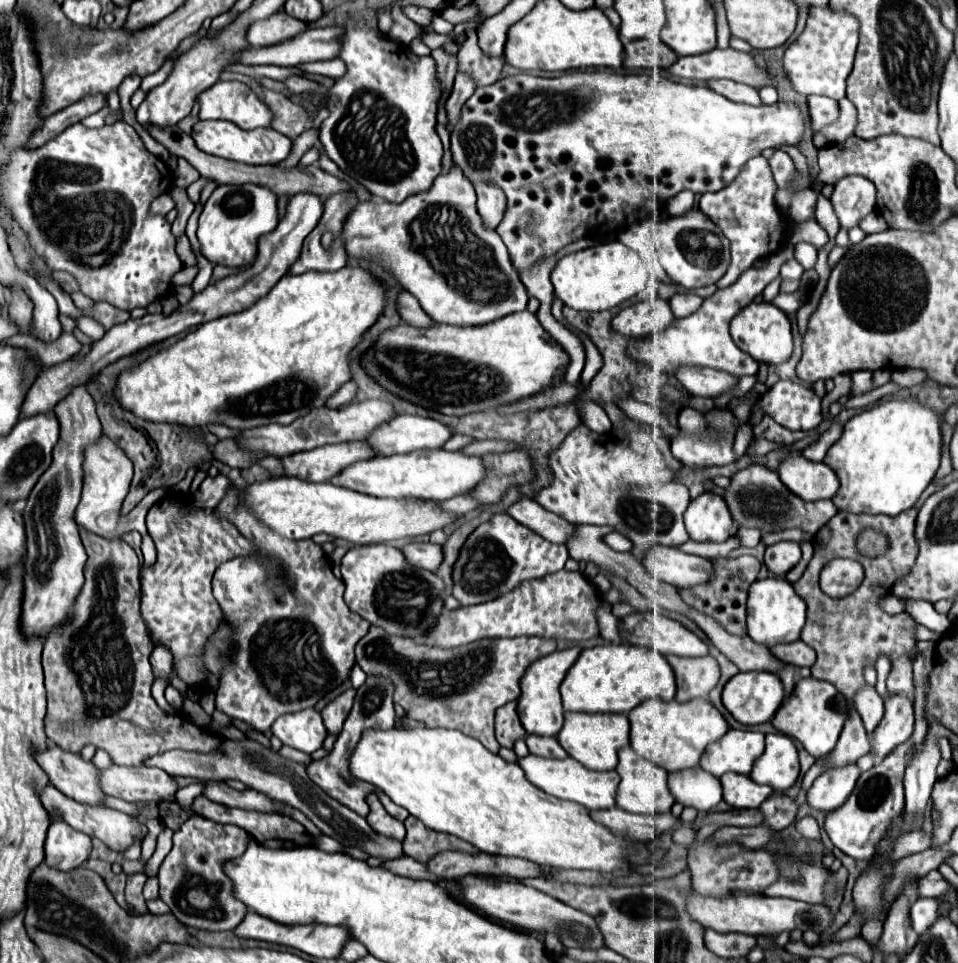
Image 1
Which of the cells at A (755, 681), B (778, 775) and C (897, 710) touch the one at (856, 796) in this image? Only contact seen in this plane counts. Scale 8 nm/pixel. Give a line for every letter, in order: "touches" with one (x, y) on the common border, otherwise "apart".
A: apart
B: apart
C: touches (894, 749)

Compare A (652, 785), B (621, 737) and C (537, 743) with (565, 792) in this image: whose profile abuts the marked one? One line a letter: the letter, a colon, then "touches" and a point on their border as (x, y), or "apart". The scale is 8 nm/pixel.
A: touches (617, 786)
B: touches (581, 763)
C: touches (547, 757)

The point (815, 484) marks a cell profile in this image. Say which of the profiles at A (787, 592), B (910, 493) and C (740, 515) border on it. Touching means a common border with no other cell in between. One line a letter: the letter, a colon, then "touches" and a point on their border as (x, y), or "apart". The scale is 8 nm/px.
A: apart
B: touches (836, 477)
C: touches (795, 493)

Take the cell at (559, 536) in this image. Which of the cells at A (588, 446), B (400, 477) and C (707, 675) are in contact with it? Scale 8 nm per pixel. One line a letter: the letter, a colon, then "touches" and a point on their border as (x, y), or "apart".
A: touches (553, 512)
B: apart
C: apart

